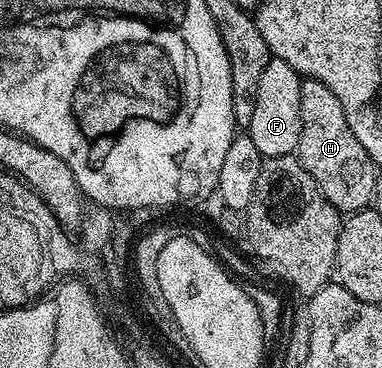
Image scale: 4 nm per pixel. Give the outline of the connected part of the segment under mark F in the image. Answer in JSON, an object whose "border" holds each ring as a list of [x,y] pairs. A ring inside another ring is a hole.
{"border":[[[270,57],[267,69],[259,80],[259,92],[255,92],[255,112],[247,127],[247,137],[255,143],[255,148],[259,148],[262,159],[287,156],[296,151],[301,131],[299,96],[302,81],[301,75],[291,68],[291,64]]]}

